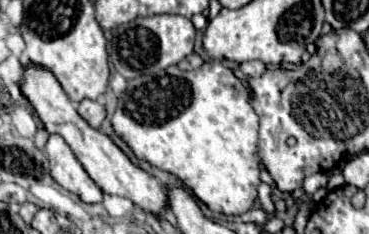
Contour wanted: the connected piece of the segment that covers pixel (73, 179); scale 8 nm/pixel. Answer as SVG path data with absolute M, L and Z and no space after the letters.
M51 135L47 141L47 157L51 161L51 177L67 191L75 193L83 203L103 203L103 191L81 167L63 137Z

